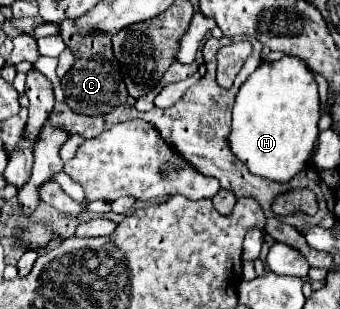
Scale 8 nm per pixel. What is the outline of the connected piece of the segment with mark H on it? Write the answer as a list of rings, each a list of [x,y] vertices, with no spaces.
[[[283,57],[273,63],[263,63],[257,71],[241,85],[233,105],[233,129],[229,135],[231,153],[247,165],[253,175],[287,183],[291,181],[311,159],[317,141],[317,121],[321,117],[321,101],[313,73],[299,57]]]

